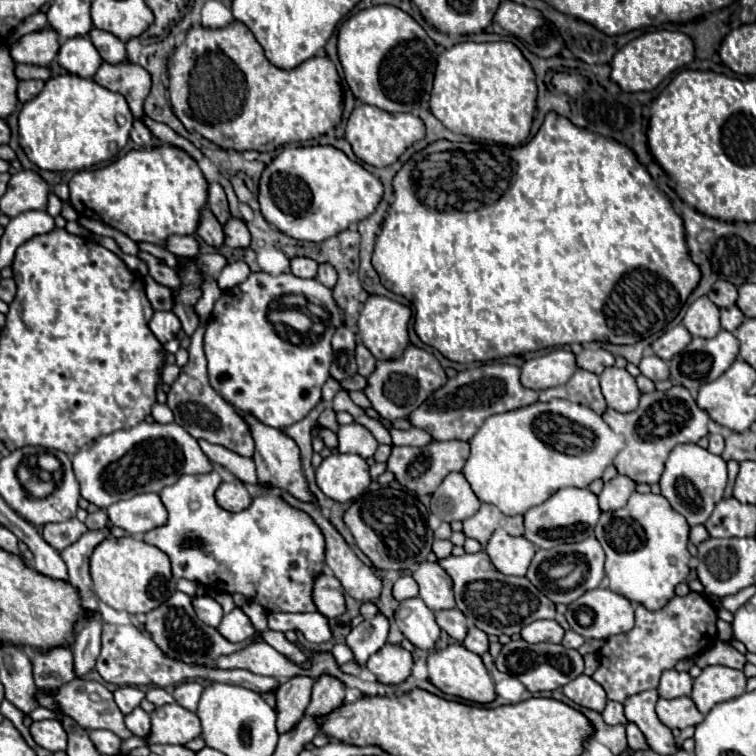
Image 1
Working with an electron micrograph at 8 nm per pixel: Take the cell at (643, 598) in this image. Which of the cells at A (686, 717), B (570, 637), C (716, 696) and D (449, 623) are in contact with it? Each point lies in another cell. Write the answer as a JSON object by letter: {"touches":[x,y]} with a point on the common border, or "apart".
{"A":"apart","B":"apart","C":"apart","D":"apart"}

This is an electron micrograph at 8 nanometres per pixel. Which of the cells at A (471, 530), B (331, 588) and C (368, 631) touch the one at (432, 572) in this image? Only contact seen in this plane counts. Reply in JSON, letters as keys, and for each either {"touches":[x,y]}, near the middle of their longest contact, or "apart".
{"A":"apart","B":"apart","C":"apart"}

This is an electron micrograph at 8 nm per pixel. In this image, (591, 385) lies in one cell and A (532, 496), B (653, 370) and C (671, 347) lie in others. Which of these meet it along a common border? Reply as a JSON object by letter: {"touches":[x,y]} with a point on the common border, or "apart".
{"A":{"touches":[572,401]},"B":"apart","C":"apart"}

